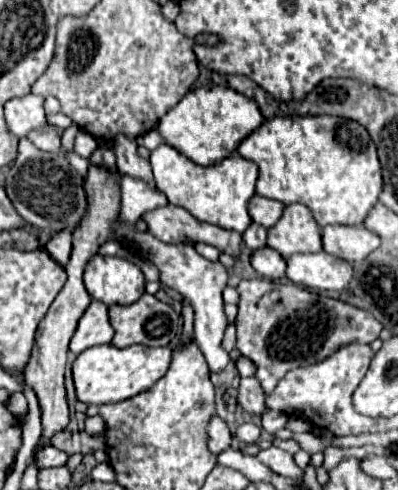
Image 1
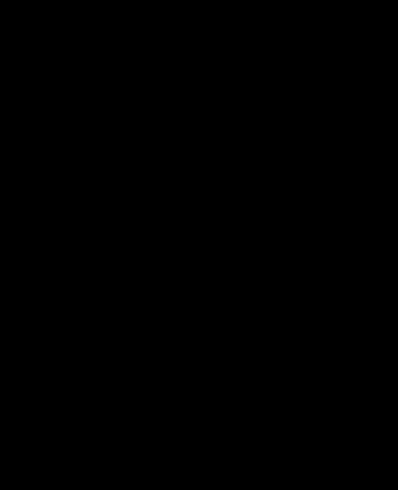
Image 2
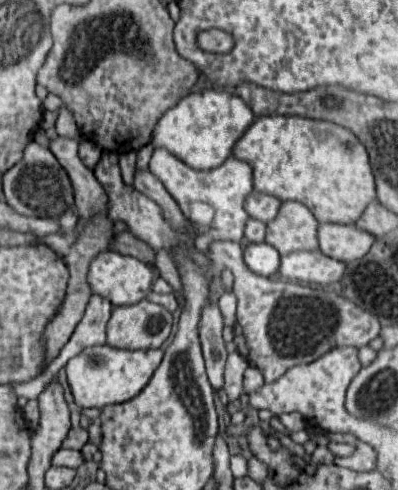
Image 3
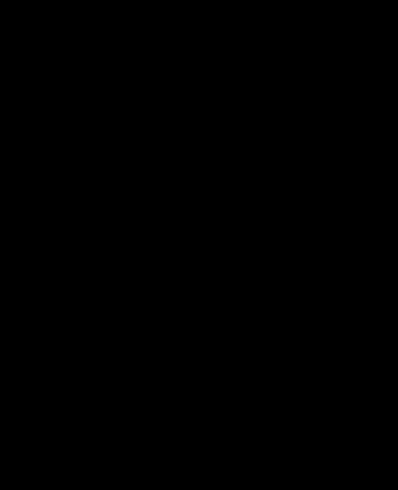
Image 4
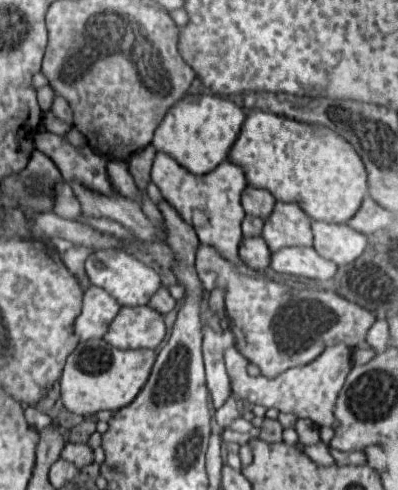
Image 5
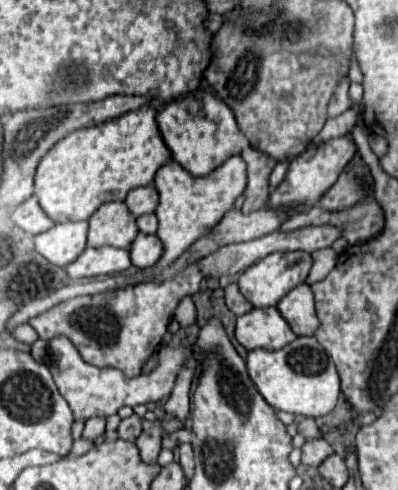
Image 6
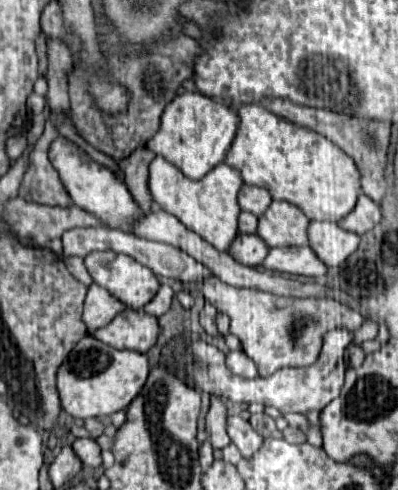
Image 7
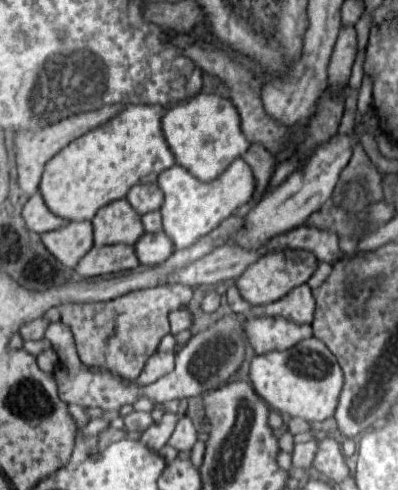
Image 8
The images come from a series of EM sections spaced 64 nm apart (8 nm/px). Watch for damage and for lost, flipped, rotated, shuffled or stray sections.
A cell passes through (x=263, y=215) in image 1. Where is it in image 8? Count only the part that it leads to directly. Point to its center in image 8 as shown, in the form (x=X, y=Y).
(x=147, y=198)

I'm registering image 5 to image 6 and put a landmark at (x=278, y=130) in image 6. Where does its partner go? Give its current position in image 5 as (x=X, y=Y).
(x=119, y=130)

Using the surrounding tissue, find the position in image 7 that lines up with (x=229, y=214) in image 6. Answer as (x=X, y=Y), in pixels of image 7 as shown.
(x=168, y=214)

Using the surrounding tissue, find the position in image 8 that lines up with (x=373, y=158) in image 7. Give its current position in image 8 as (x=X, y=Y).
(x=24, y=158)

